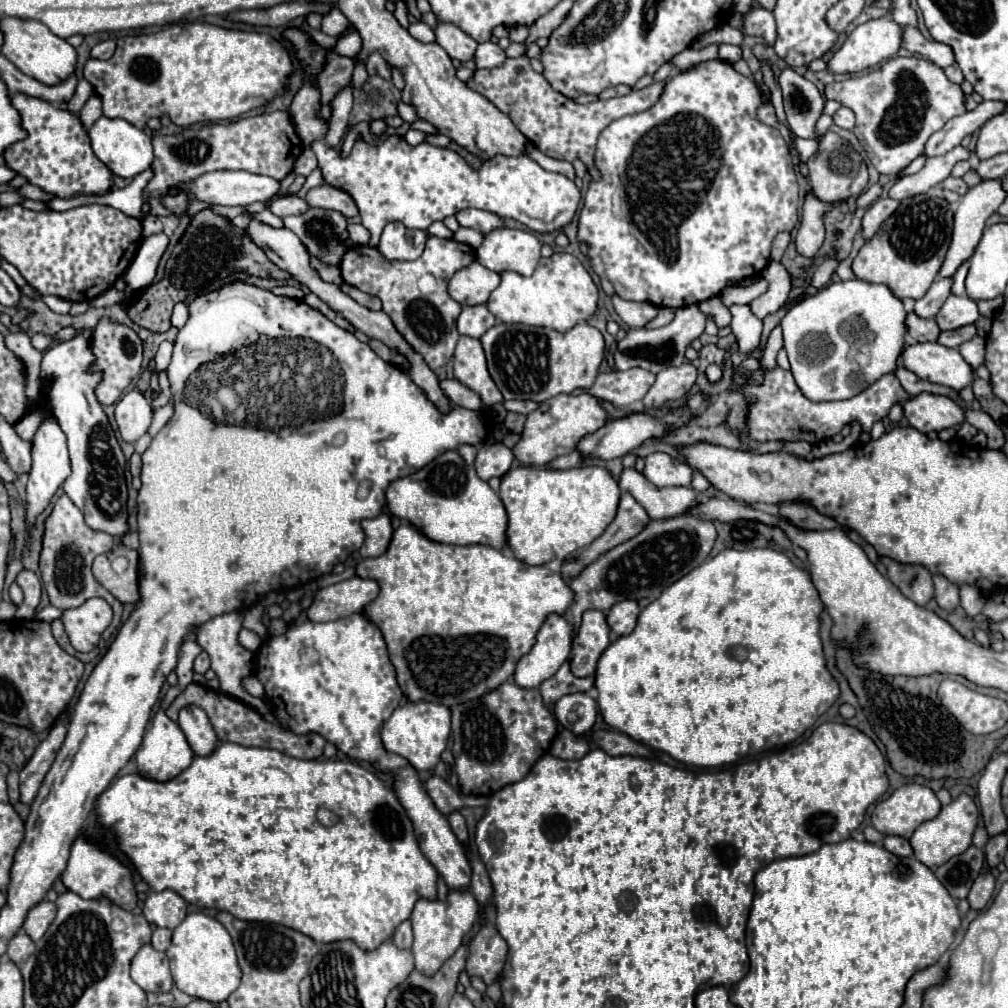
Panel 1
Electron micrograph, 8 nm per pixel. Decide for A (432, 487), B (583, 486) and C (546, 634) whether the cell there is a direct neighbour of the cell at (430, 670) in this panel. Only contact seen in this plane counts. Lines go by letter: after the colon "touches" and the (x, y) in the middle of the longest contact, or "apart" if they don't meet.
A: touches (450, 543)
B: touches (524, 561)
C: touches (534, 641)

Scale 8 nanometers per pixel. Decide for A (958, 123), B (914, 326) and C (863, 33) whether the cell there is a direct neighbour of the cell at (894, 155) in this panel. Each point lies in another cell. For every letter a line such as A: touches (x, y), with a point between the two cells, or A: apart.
A: touches (927, 140)
B: apart
C: touches (882, 62)

